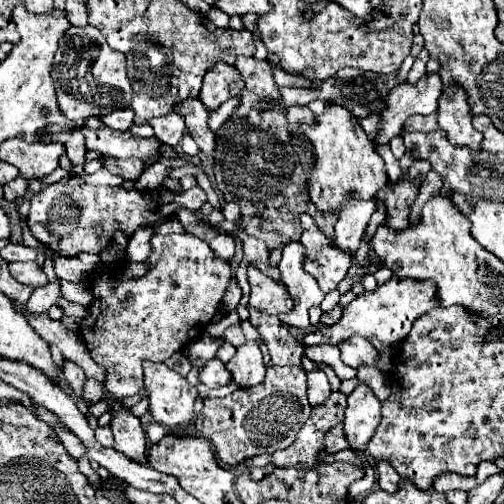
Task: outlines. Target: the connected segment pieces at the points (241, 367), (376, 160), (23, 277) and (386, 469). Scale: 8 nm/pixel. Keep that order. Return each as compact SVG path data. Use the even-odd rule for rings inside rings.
M245 342L237 348L237 354L225 364L233 382L241 386L255 386L265 378L265 362L257 342Z
M329 102L325 112L315 116L315 126L301 126L297 132L299 140L307 138L311 150L315 150L315 170L307 178L309 196L319 210L341 210L341 204L349 198L351 192L357 192L357 198L367 200L377 194L377 190L387 188L387 172L381 156L375 152L373 142L363 132L359 118L355 118L343 106Z
M11 262L9 264L9 274L25 286L39 288L39 286L47 284L45 272L35 262Z
M379 462L377 464L377 472L379 472L379 488L393 494L399 488L399 474L395 474L395 470L391 470L391 466L387 466L387 462Z

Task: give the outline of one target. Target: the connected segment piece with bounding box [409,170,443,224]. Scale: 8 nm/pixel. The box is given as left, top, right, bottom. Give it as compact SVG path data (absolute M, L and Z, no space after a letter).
M433 170L427 172L427 176L425 176L425 180L423 180L423 184L421 184L419 196L417 196L417 200L415 200L413 208L411 208L411 216L409 216L409 222L411 222L411 224L417 222L423 204L425 204L429 198L433 198L433 196L437 196L437 194L441 192L441 186L443 186L443 180L439 178L439 174L435 174Z

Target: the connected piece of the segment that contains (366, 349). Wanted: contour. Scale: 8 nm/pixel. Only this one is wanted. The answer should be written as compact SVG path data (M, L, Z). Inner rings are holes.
M347 338L347 342L339 342L341 358L347 366L357 368L359 364L377 364L379 352L365 338Z

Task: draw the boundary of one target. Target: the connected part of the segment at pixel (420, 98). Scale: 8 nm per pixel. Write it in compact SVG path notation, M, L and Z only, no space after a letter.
M425 74L417 84L403 82L389 92L387 108L381 114L383 128L377 134L379 144L387 144L393 136L401 134L403 122L413 114L433 114L437 98L443 92L439 74Z

